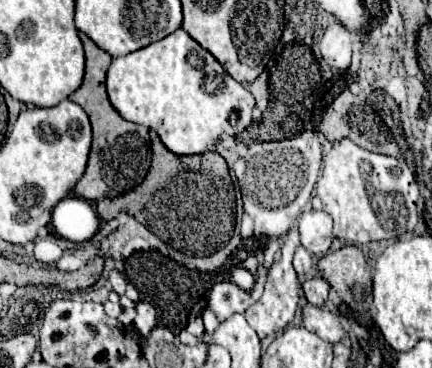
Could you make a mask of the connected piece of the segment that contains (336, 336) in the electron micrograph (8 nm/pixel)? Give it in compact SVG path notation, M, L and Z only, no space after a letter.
M305 304L303 306L303 326L311 332L315 332L321 340L325 342L339 342L345 332L339 324L339 318L335 314L331 314L325 306L319 308L319 306L313 306L313 304Z

